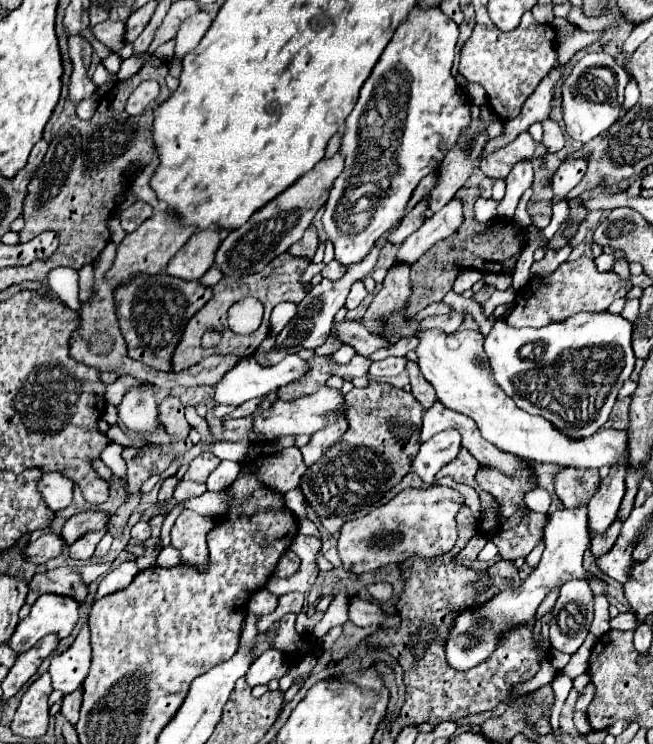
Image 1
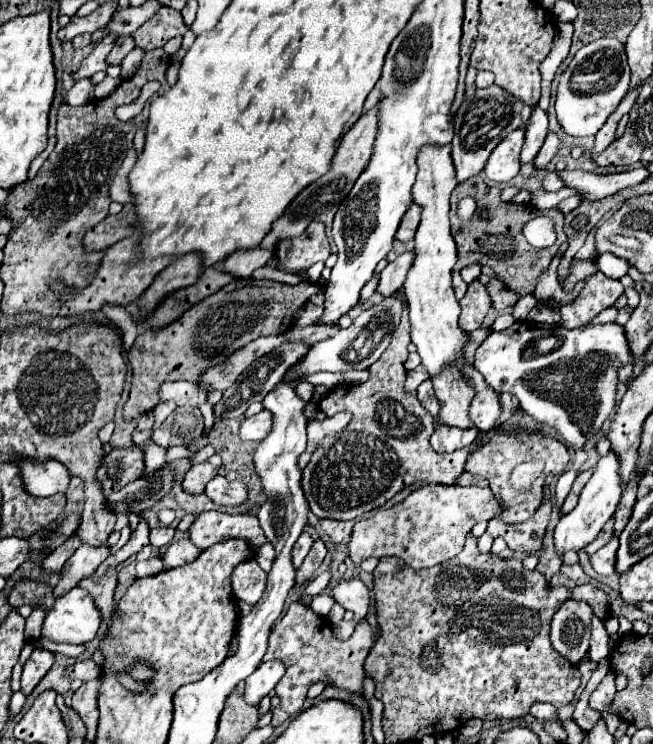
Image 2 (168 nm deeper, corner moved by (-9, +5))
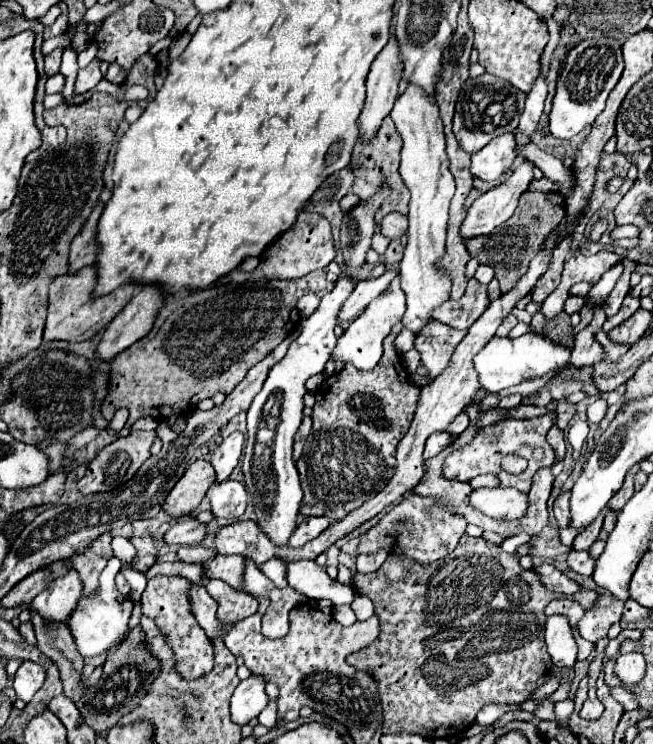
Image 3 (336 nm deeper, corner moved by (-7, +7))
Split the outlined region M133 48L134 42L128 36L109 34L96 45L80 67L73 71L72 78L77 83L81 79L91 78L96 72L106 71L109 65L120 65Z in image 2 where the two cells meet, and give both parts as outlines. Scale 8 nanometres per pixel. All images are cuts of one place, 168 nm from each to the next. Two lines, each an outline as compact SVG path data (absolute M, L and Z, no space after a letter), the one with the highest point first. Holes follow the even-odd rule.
M115 33L109 34L99 42L93 49L93 52L81 63L80 67L74 70L72 78L77 83L81 79L91 78L93 74L99 71L106 71L108 68L105 59L109 55L113 45L115 45L119 36Z
M119 36L115 45L113 45L113 49L111 49L109 55L107 55L105 63L107 63L108 66L120 65L124 57L126 57L133 48L135 48L135 45L132 39L129 39L128 36Z

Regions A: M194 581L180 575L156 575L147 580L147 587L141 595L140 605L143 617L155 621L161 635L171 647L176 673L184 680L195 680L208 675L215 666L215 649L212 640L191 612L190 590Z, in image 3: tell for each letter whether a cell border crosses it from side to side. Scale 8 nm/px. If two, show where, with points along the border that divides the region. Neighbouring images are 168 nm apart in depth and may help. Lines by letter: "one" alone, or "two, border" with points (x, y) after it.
A: one

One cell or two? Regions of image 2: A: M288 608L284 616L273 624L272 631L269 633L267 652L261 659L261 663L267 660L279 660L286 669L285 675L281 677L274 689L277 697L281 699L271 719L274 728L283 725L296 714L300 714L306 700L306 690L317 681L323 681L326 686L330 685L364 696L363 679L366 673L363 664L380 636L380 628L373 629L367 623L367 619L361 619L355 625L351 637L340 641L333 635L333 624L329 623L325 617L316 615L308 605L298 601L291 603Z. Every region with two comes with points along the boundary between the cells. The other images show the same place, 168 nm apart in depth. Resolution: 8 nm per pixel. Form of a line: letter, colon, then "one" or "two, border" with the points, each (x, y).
A: one

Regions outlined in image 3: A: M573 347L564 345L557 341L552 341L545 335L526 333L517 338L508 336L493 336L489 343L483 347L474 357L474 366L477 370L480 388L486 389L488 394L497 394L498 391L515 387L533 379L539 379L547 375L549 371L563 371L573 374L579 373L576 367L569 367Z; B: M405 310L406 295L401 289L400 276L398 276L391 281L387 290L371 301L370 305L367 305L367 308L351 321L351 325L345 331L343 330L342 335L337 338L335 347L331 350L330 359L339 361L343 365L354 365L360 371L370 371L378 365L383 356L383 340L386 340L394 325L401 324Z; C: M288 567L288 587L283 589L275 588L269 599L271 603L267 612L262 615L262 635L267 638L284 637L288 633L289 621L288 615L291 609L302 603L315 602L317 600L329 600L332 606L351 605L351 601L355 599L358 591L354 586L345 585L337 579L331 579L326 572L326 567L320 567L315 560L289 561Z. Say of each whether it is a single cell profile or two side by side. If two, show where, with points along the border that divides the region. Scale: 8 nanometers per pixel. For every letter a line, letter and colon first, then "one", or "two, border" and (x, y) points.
A: one
B: one
C: two, border (288, 586), (298, 590), (309, 601)

